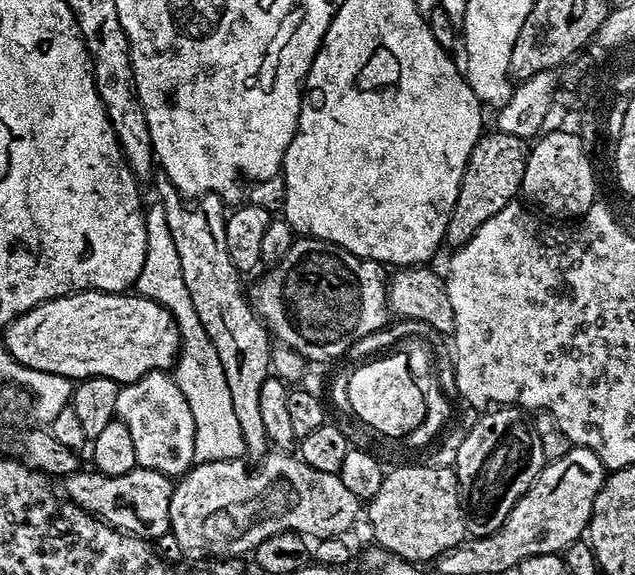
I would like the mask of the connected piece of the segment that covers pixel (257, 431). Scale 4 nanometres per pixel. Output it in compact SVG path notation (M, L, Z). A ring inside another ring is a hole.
M160 174L155 177L159 203L164 204L166 223L174 238L182 264L183 281L190 290L191 301L198 312L198 319L210 334L218 359L222 361L222 374L226 374L226 386L234 405L234 415L242 429L244 451L253 461L268 455L270 445L266 425L262 422L262 382L272 371L272 345L270 333L264 321L252 309L249 293L244 292L242 274L230 262L230 250L226 250L226 204L219 196L211 194L199 198L182 196L180 191Z

